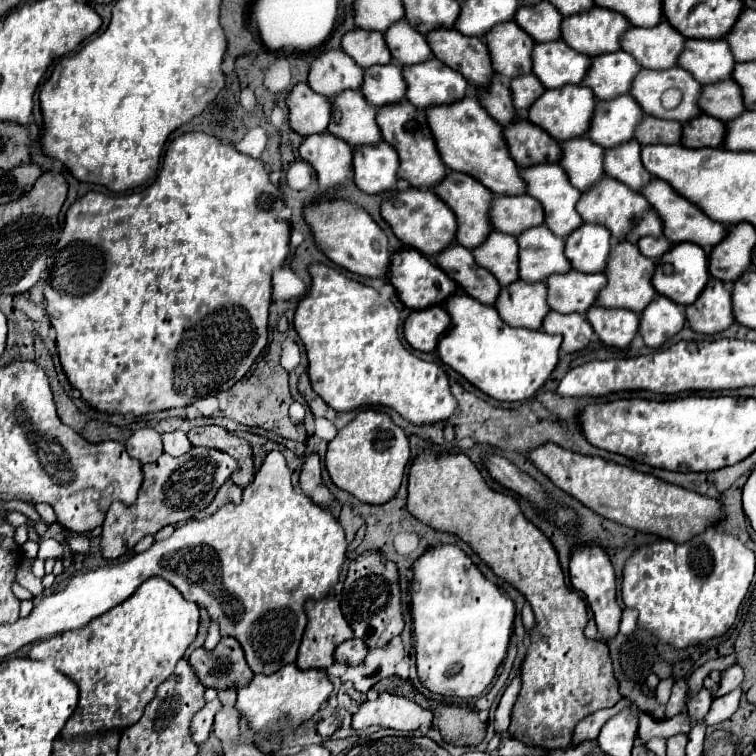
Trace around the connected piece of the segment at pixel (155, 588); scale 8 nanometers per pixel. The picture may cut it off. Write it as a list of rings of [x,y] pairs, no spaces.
[[[162,578],[146,580],[130,600],[114,606],[110,612],[94,618],[80,630],[70,630],[56,634],[40,644],[34,644],[28,650],[31,660],[52,660],[54,666],[72,678],[80,688],[80,700],[76,712],[68,718],[66,726],[62,728],[64,740],[86,738],[86,736],[100,736],[110,732],[122,732],[124,728],[136,724],[142,718],[146,704],[154,698],[156,688],[174,672],[176,662],[184,656],[190,642],[196,638],[198,632],[200,610],[198,604],[186,602],[182,594],[170,586],[170,582]]]

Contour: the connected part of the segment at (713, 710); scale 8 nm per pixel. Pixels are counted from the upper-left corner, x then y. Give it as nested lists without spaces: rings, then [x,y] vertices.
[[[736,688],[734,692],[718,698],[712,702],[708,714],[704,716],[704,724],[706,726],[714,726],[714,724],[720,724],[724,720],[728,720],[736,710],[738,710],[740,703],[740,688]]]

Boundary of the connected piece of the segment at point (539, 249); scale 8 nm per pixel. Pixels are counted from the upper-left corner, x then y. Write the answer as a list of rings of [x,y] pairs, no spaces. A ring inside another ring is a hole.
[[[546,224],[526,230],[518,238],[520,278],[526,282],[540,282],[550,274],[562,274],[570,270],[570,262],[564,256],[564,240],[554,236]]]

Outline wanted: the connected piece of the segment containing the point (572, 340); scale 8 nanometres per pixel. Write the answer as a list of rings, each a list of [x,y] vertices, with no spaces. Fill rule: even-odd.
[[[558,312],[546,314],[542,330],[546,334],[560,334],[564,338],[562,340],[564,352],[578,352],[586,348],[594,334],[592,326],[582,314],[558,314]]]

